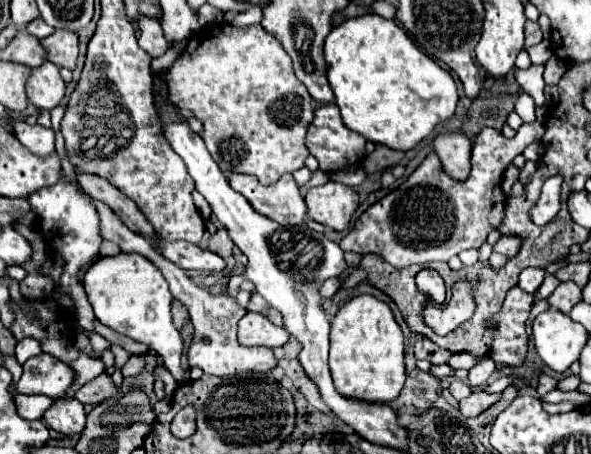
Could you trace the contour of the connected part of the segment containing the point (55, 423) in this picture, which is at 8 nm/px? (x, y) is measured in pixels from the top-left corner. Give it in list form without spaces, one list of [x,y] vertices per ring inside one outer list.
[[[59,397],[45,411],[43,419],[47,427],[63,435],[75,435],[81,433],[85,427],[85,409],[81,403],[75,401],[75,397]]]

